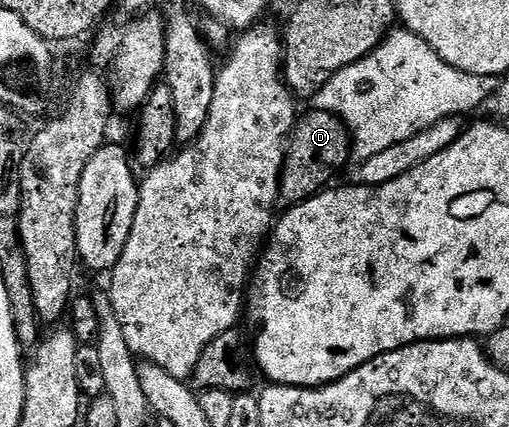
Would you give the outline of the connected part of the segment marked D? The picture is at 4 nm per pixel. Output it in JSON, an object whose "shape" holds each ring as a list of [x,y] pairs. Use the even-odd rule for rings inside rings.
{"shape":[[[319,109],[309,111],[297,118],[294,123],[294,132],[289,138],[286,146],[286,161],[282,164],[282,179],[278,183],[278,192],[281,200],[286,203],[297,203],[307,201],[310,197],[315,197],[331,184],[330,181],[346,165],[346,160],[351,160],[352,149],[348,142],[351,140],[349,129],[346,124],[336,115],[325,113]]]}

